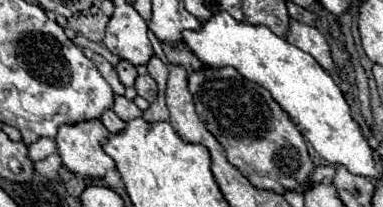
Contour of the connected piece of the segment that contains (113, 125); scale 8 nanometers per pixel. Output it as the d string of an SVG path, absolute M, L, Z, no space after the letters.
M107 109L107 111L103 113L101 123L107 127L109 133L121 133L121 129L125 129L125 125L127 125L127 123L125 123L123 119L119 119L111 109Z

